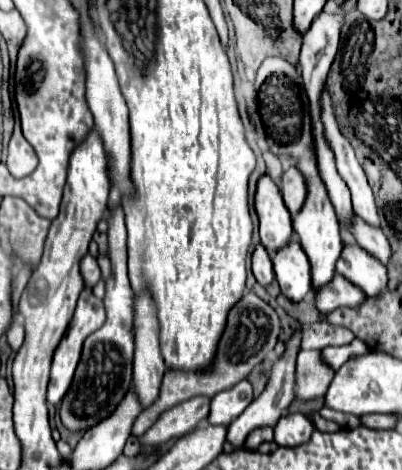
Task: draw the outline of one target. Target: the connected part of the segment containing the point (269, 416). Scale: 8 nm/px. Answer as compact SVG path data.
M293 331L293 335L289 337L289 341L285 343L285 353L275 361L273 369L271 369L271 375L269 375L269 383L265 387L265 391L229 425L227 429L227 439L235 445L235 447L241 447L247 439L247 435L253 431L253 429L259 429L259 427L275 427L277 421L287 415L287 409L289 405L293 403L295 395L293 395L293 381L295 381L295 357L299 353L299 343L301 343L301 331Z

